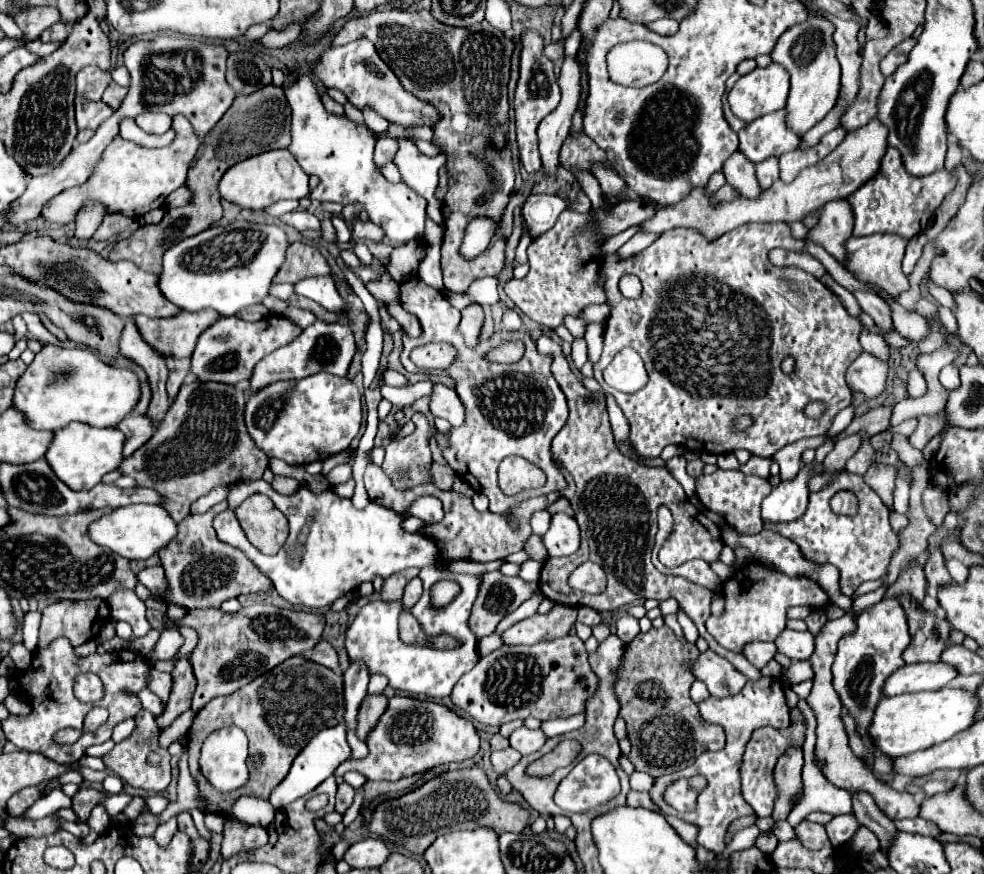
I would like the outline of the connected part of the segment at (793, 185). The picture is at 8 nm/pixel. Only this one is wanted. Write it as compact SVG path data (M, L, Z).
M872 120L862 128L856 128L846 134L844 142L824 160L820 160L816 166L810 166L808 170L802 170L802 174L790 182L776 182L764 194L756 200L740 198L736 202L724 202L722 206L712 206L712 202L704 196L704 188L694 190L684 202L666 206L654 214L654 218L640 224L640 232L650 234L662 234L664 230L670 230L670 226L698 226L706 238L716 238L718 234L726 234L728 230L734 230L742 222L790 222L790 220L802 220L804 214L810 214L812 210L818 212L824 202L830 202L832 198L848 198L854 188L860 188L866 178L876 174L880 168L880 160L888 148L888 128L880 120Z

